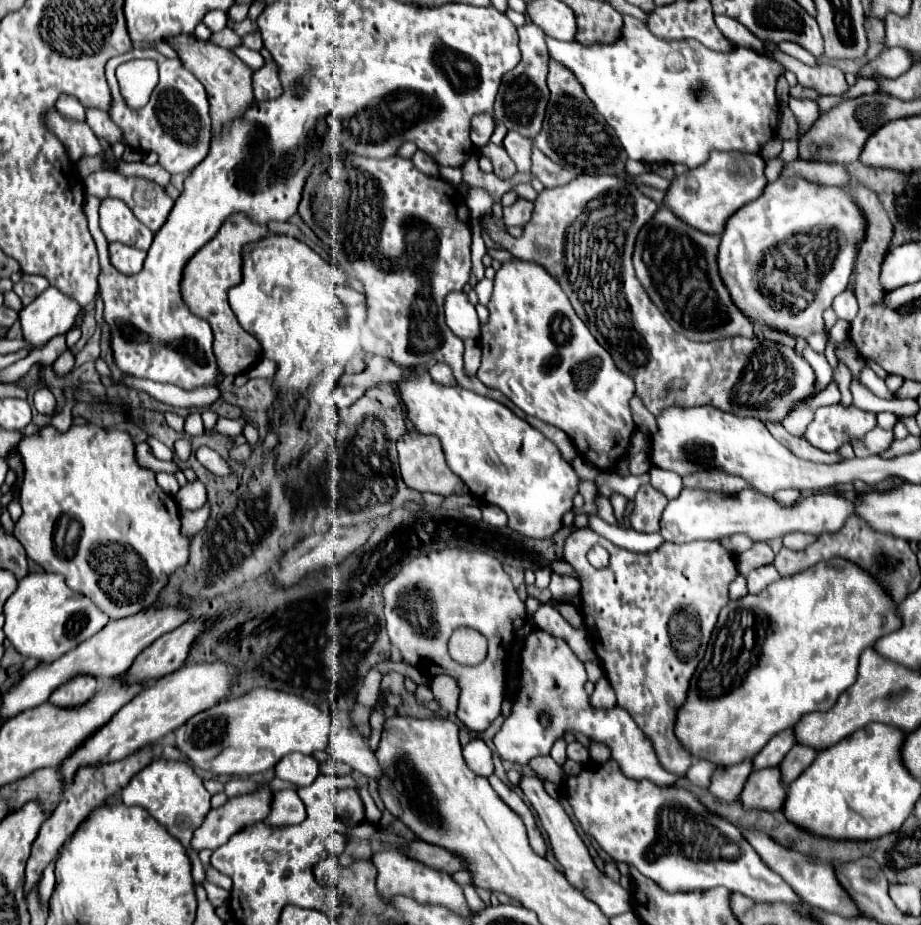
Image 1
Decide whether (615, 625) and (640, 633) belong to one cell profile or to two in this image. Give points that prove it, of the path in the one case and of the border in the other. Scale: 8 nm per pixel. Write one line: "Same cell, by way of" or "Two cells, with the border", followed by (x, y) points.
Same cell, by way of (619, 630)

